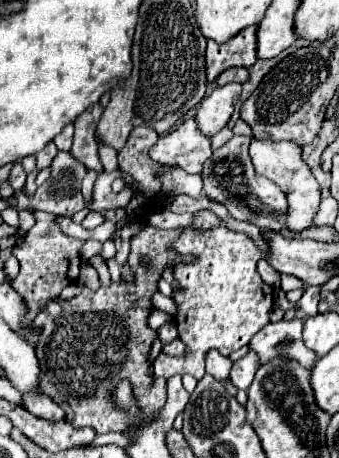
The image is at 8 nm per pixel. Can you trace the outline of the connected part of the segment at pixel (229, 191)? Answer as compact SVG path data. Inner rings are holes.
M233 136L227 144L213 150L213 156L205 160L201 178L203 178L203 192L207 198L221 202L229 214L237 220L255 224L257 228L281 232L287 228L287 198L285 192L275 186L265 176L259 176L249 158L249 136Z

